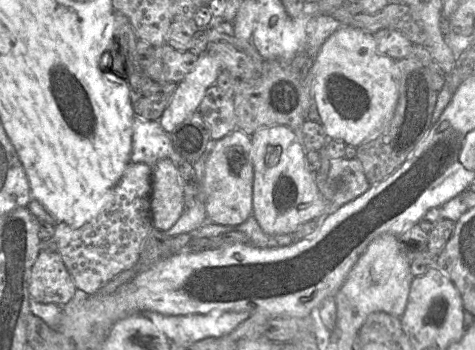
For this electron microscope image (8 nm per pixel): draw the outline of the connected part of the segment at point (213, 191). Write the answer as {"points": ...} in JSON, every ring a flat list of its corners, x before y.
{"points":[[237,128,214,141,205,162,202,183,207,219,224,226,237,226,245,222,253,210,253,176,253,148,247,134]]}

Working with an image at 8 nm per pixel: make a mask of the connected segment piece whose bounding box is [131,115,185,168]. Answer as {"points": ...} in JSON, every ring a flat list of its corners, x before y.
{"points":[[135,115,133,122,131,162,145,163,153,168,161,159,170,159,176,166,185,160,172,146,169,133,165,132,158,121,150,121]]}

